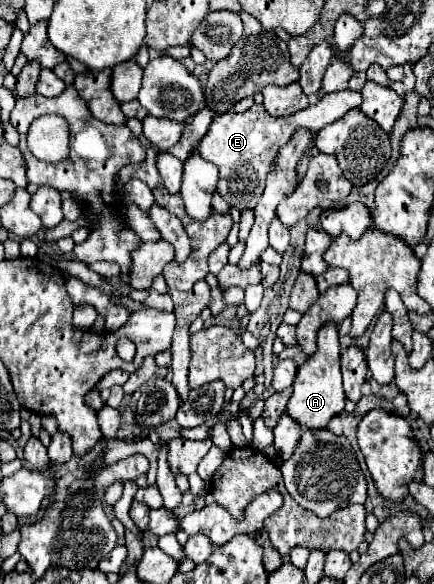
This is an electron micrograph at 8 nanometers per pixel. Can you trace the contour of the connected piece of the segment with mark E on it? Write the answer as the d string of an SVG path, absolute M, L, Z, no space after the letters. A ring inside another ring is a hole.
M332 57L322 81L322 91L328 95L324 95L320 101L306 107L304 111L294 113L292 117L272 117L266 113L262 105L252 105L252 109L248 109L246 113L226 111L212 121L206 137L198 147L198 153L202 159L212 161L220 169L218 191L230 207L238 207L240 211L256 207L264 191L266 177L276 161L276 151L280 151L280 147L284 147L298 129L322 129L324 125L342 119L346 111L360 105L360 93L342 91L348 89L348 79L352 75L354 71L346 61ZM332 91L342 91L342 93L332 93Z

